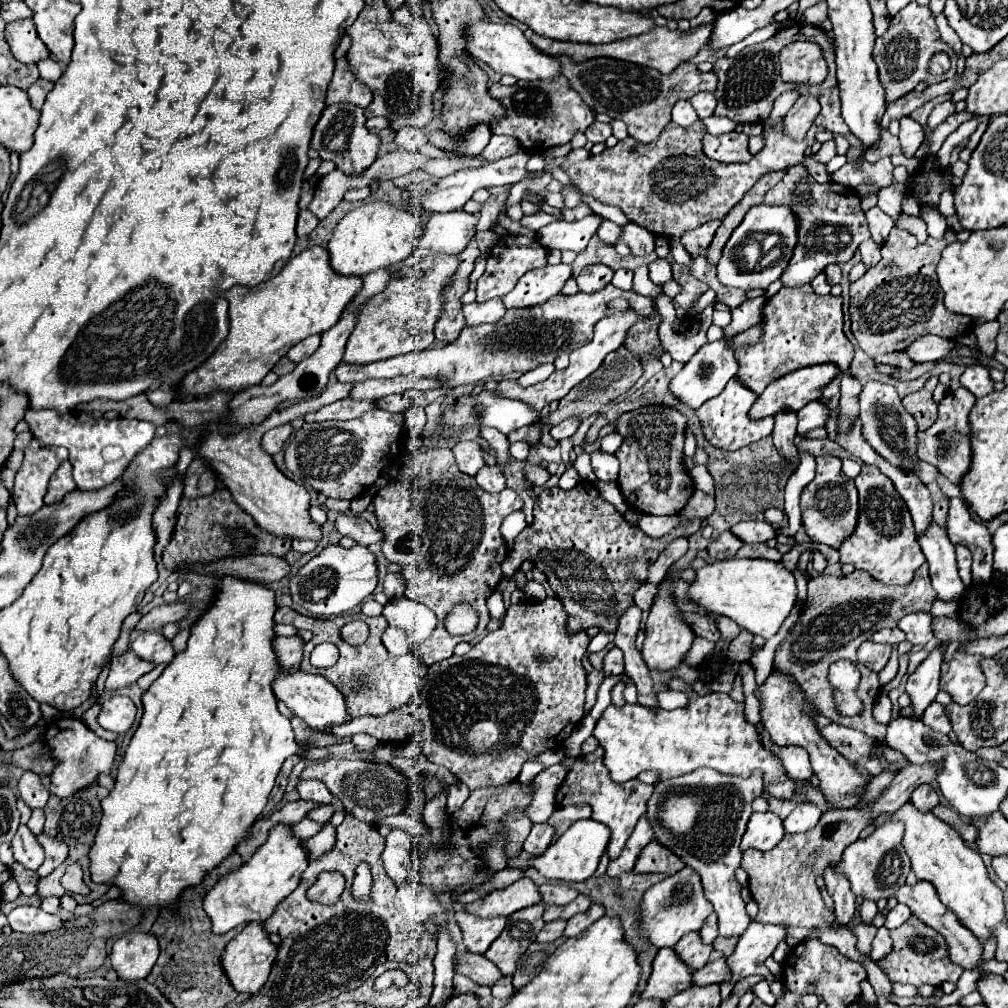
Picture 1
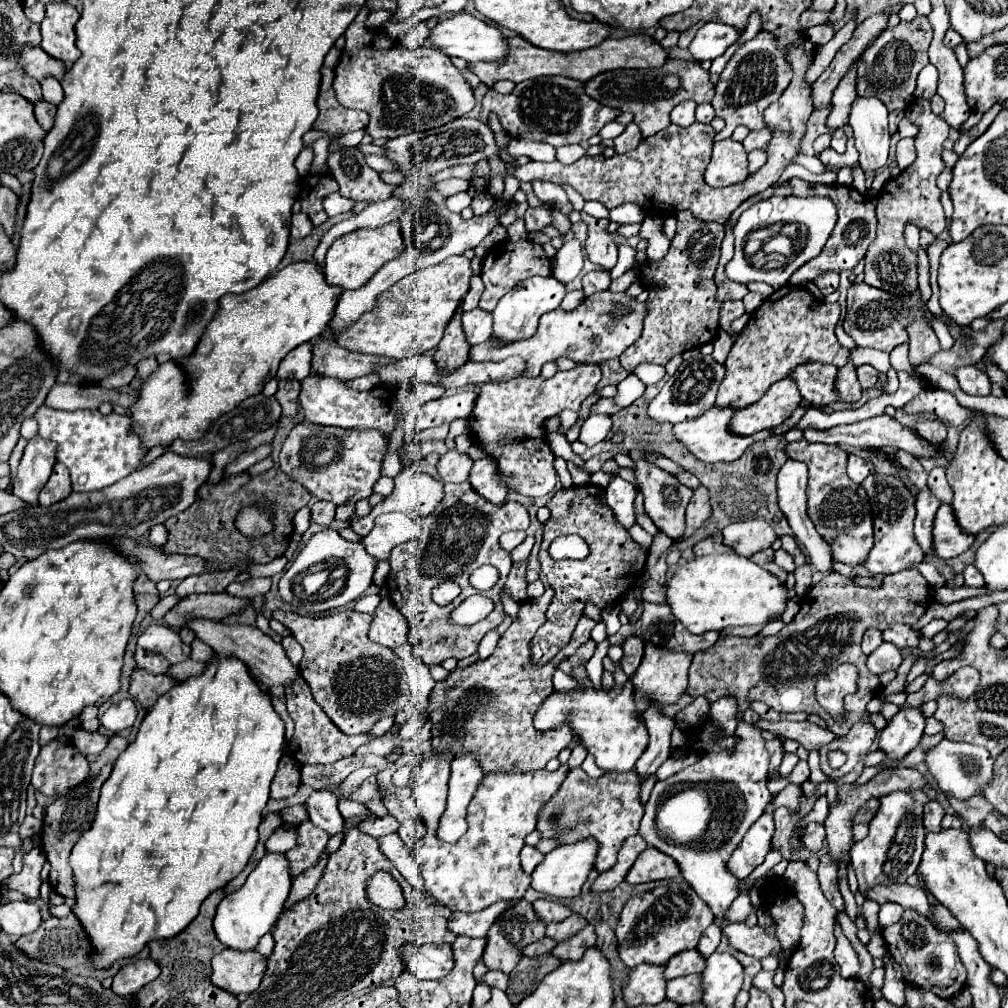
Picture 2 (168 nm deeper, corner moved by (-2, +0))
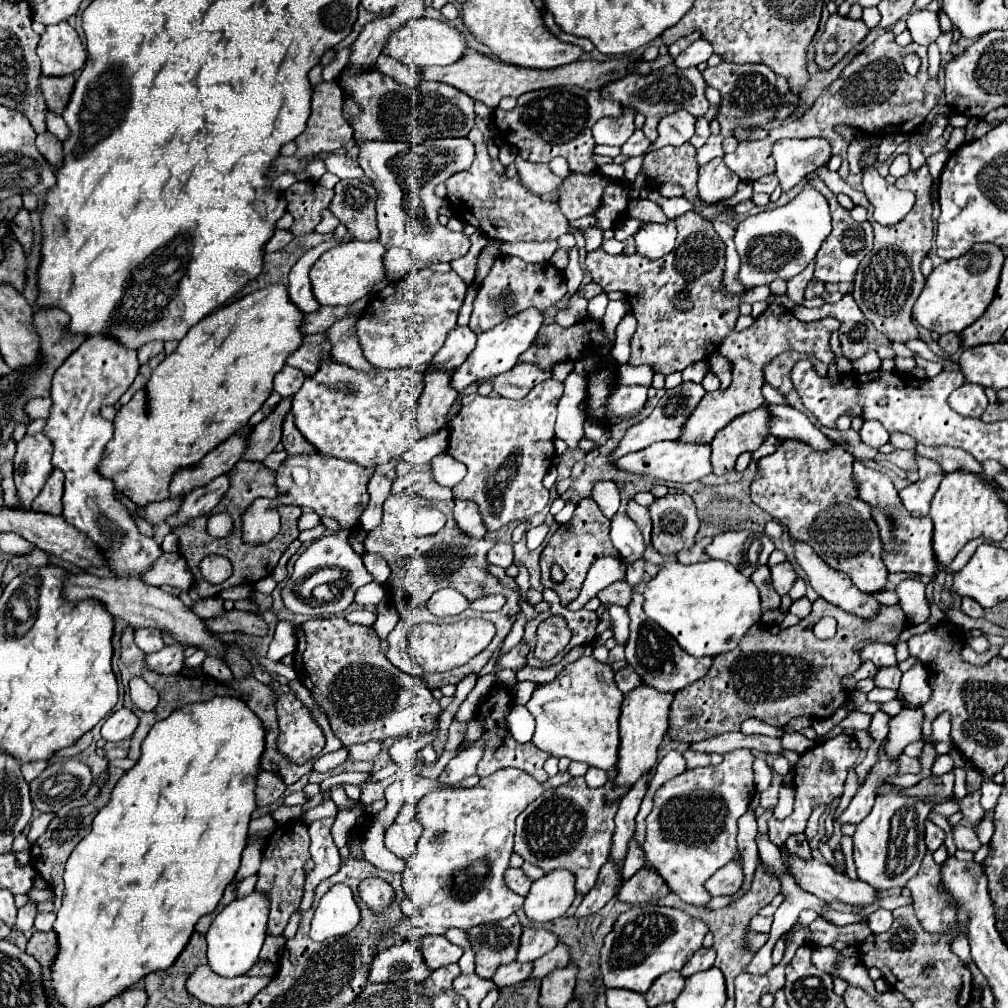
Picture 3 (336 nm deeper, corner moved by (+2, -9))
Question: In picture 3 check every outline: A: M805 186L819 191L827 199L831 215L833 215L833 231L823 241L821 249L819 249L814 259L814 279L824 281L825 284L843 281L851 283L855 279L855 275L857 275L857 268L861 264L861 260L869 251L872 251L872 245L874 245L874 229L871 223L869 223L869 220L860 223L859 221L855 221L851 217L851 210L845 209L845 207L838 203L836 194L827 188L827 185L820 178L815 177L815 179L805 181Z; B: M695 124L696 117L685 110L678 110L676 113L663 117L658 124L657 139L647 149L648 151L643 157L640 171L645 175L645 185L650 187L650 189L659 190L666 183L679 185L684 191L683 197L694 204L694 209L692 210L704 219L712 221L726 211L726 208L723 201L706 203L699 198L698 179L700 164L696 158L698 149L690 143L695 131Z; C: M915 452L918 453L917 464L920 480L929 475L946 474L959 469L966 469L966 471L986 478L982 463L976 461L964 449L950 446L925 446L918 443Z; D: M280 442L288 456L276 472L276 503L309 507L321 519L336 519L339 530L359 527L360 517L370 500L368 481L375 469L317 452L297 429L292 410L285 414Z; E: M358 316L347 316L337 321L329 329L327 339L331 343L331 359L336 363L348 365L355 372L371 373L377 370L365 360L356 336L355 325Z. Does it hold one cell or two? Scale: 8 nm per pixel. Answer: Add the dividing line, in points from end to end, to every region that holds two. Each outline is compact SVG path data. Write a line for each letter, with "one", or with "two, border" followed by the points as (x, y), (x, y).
A: one
B: two, border (689, 142), (684, 142), (678, 146), (661, 146), (647, 153)
C: two, border (918, 456), (931, 458), (944, 473)
D: two, border (315, 450), (309, 453), (303, 452), (288, 455)
E: one

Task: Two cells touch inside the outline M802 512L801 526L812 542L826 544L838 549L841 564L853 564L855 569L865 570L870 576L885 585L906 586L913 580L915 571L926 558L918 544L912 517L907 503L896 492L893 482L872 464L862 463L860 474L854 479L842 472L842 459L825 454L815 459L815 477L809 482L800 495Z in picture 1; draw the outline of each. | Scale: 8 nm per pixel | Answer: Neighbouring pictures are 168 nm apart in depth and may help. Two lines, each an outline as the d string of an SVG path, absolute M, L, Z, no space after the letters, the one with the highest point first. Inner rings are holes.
M825 454L815 459L815 477L800 495L801 526L812 542L826 544L834 549L853 533L858 518L858 490L854 479L842 472L842 459Z
M862 463L860 474L854 478L858 490L858 518L853 533L838 548L841 564L853 564L865 570L885 585L906 586L926 558L918 544L907 503L896 492L893 482L872 464Z

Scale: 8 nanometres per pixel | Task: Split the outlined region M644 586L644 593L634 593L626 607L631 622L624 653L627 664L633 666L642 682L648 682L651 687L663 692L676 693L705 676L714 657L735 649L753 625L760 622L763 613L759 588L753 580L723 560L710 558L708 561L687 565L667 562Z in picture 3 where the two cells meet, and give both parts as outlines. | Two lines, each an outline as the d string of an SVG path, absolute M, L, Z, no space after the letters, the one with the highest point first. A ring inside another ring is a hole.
M710 558L687 565L667 562L644 586L645 614L695 657L715 657L735 649L763 613L759 588L753 580L723 560Z
M634 593L631 602L626 607L630 617L629 641L625 644L624 653L627 664L641 677L642 682L648 682L651 687L663 692L680 691L686 685L693 684L705 676L711 668L714 657L695 657L687 653L677 644L677 641L653 621L644 611L644 595Z

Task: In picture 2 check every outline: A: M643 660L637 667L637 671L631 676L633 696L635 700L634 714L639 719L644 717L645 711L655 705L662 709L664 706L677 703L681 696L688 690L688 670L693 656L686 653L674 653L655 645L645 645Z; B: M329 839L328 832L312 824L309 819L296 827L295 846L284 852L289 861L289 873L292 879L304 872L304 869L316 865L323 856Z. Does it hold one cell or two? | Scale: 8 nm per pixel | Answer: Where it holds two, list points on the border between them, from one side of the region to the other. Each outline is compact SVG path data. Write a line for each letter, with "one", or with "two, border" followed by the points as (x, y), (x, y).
A: one
B: one

